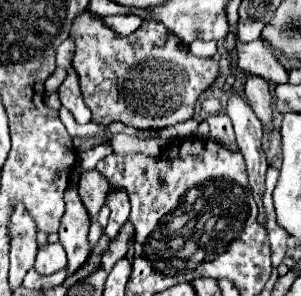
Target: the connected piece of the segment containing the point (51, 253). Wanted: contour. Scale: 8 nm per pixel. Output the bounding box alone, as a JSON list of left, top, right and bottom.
[34,242,66,276]

